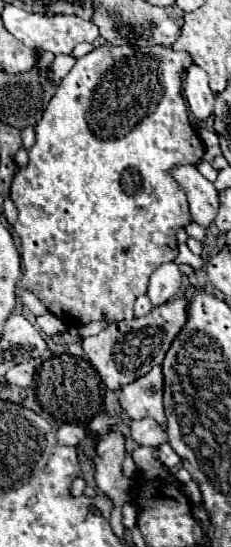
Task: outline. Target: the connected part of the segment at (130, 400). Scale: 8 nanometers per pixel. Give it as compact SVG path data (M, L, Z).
M154 365L144 377L136 379L134 383L122 389L120 405L124 415L128 415L130 419L152 417L162 427L166 427L166 417L162 407L162 389L164 389L162 365Z

